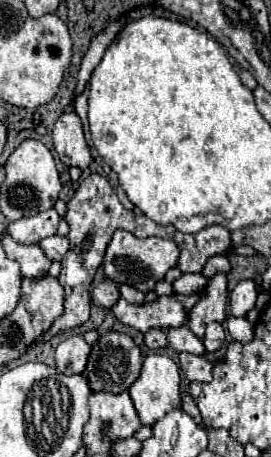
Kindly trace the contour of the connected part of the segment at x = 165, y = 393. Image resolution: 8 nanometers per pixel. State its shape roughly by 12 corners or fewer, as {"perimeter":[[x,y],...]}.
{"perimeter":[[149,354],[129,388],[145,426],[179,408],[179,366]]}

